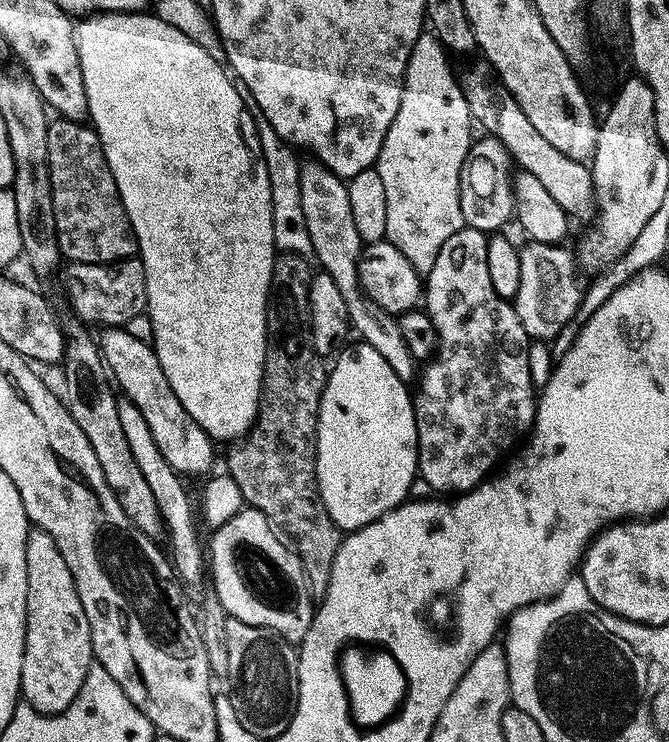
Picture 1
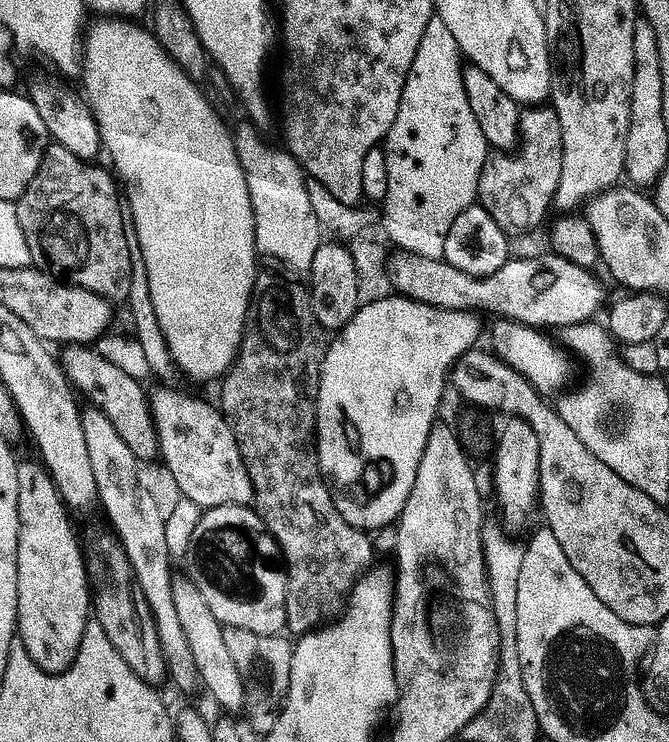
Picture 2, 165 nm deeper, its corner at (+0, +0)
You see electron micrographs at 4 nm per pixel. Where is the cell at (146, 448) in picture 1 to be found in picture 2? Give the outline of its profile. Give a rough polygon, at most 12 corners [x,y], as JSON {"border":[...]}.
{"border":[[173,579],[173,600],[200,683],[228,714],[244,683],[224,625],[202,590]]}

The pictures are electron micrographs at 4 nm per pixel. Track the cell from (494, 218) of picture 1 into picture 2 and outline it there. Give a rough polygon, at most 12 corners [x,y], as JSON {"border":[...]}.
{"border":[[520,114],[515,154],[489,155],[478,204],[510,238],[553,211],[562,126]]}

